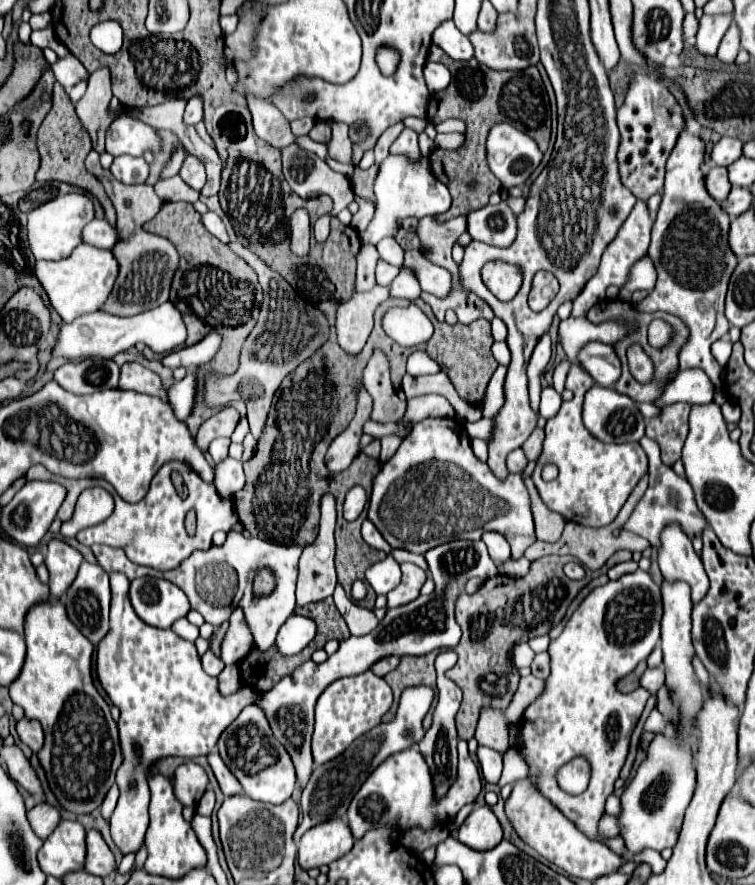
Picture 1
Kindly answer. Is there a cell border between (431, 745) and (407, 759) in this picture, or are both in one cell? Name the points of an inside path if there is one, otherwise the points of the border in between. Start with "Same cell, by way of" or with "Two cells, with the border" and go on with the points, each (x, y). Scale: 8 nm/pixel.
Two cells, with the border (416, 746), (419, 750), (419, 753), (422, 754), (422, 756), (425, 758), (426, 764), (428, 765), (432, 777), (434, 790)

